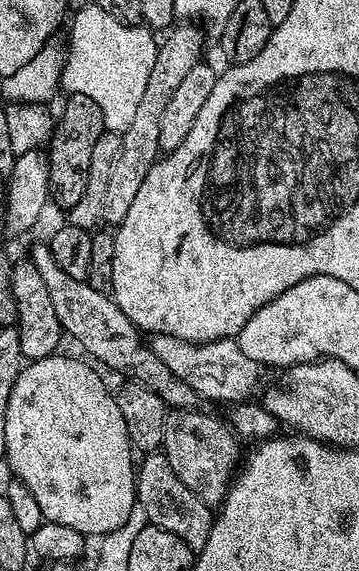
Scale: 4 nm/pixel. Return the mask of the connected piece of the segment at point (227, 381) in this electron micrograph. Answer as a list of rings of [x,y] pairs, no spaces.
[[[163,333],[153,334],[149,342],[150,350],[199,398],[207,397],[210,401],[230,401],[238,403],[246,397],[258,385],[258,376],[264,373],[263,366],[256,359],[248,359],[244,351],[240,351],[237,340],[232,337],[221,337],[215,341],[191,343],[184,339],[176,339]]]

